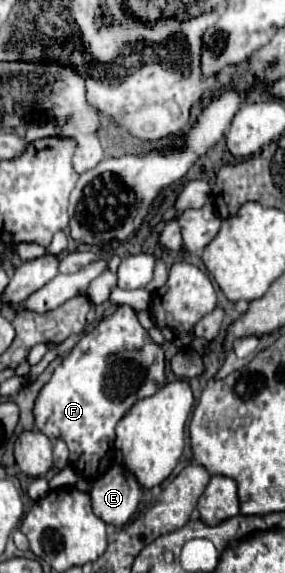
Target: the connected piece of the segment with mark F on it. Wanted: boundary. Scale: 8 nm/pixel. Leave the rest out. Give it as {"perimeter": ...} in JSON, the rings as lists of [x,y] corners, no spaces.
{"perimeter":[[[118,306],[114,314],[102,318],[98,326],[82,336],[72,352],[62,360],[62,364],[54,370],[50,382],[40,390],[34,402],[34,418],[36,426],[48,438],[62,438],[70,448],[70,464],[72,468],[86,480],[96,480],[108,466],[114,462],[114,428],[128,414],[128,410],[140,402],[156,394],[166,384],[166,364],[164,350],[156,342],[148,338],[148,332],[136,318],[136,312],[130,306]]]}

